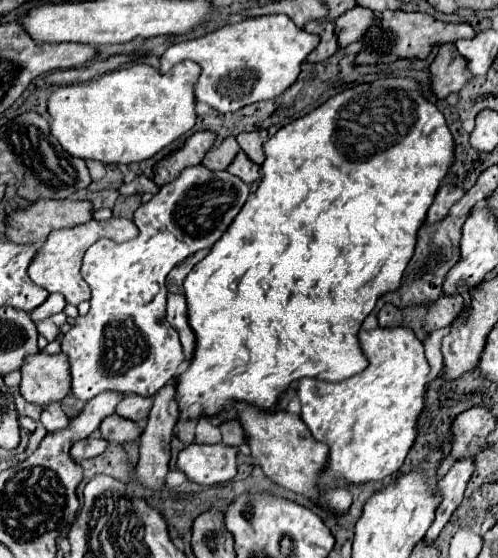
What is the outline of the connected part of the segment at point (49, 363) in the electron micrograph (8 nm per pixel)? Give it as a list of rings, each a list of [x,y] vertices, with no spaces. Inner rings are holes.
[[[39,351],[21,367],[21,395],[35,405],[59,403],[71,391],[71,373],[65,353],[47,355]]]

